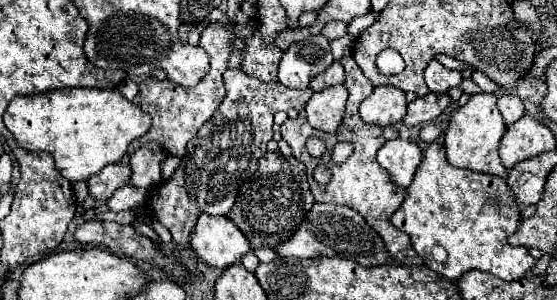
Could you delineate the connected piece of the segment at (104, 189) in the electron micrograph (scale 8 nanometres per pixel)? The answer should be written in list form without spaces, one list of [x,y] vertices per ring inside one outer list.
[[[111,163],[111,165],[103,167],[101,173],[93,175],[93,177],[87,181],[87,185],[89,185],[89,195],[91,195],[95,201],[107,201],[117,187],[127,185],[129,177],[131,177],[131,167],[129,167],[129,163]]]

